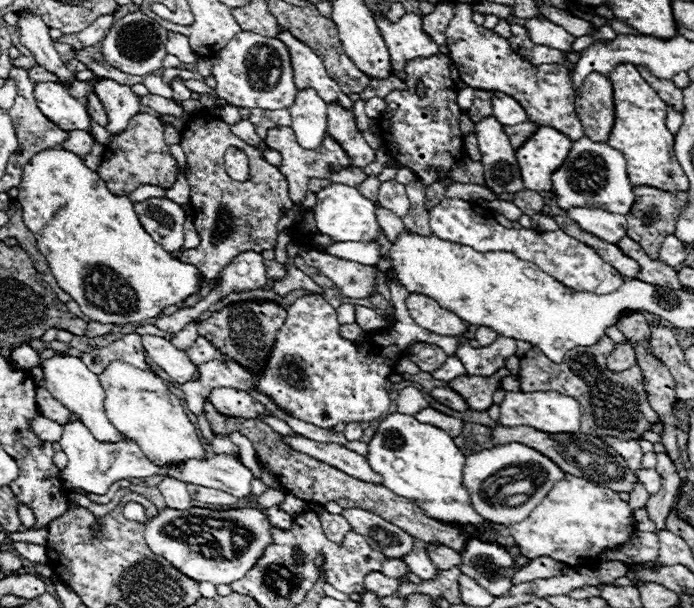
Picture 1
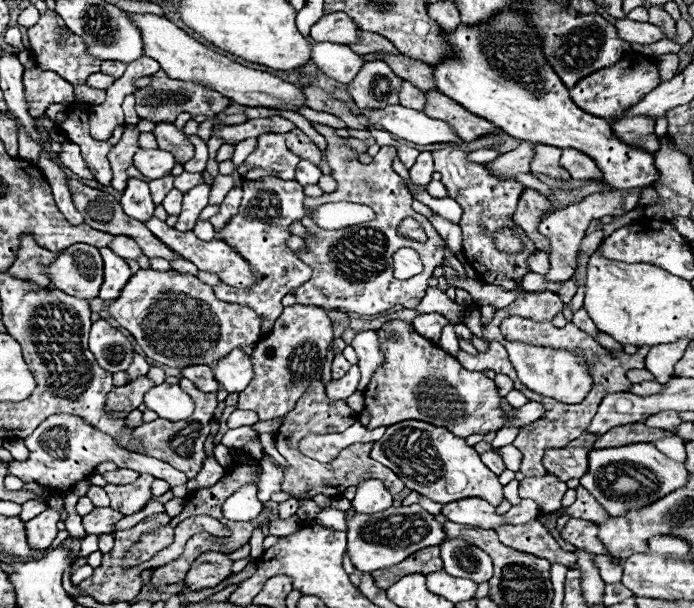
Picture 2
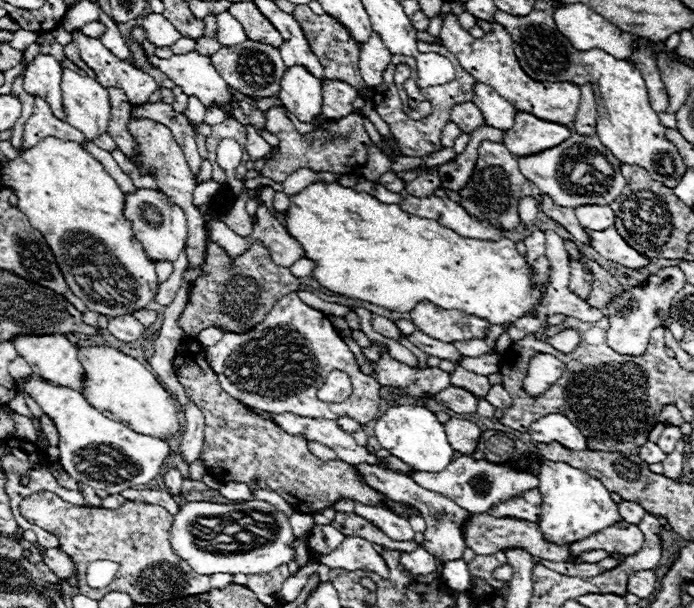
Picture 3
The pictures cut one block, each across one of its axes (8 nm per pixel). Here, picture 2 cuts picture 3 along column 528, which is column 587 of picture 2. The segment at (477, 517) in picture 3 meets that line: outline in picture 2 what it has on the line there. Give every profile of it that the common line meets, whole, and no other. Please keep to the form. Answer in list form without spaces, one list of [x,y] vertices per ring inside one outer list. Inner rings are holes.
[[[570,518],[568,524],[560,530],[560,534],[576,550],[584,550],[588,554],[608,554],[606,546],[598,540],[598,526],[592,522]]]

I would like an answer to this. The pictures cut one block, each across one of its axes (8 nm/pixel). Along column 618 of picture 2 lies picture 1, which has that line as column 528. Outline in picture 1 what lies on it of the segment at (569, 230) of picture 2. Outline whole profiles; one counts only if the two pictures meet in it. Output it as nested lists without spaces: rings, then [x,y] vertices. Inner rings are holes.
[[[522,190],[522,192],[516,192],[514,194],[514,204],[528,216],[532,214],[538,214],[542,212],[542,206],[544,206],[544,198],[538,194],[538,192],[532,192],[532,190]]]

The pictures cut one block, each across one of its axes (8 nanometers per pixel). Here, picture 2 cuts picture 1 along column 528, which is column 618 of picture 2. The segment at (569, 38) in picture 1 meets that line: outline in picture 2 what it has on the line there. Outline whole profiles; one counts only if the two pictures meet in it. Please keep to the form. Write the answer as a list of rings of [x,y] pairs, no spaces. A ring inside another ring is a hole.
[[[622,18],[622,20],[616,20],[614,26],[618,30],[618,36],[628,44],[648,46],[648,44],[654,44],[664,38],[662,30],[658,26],[648,24],[648,22],[634,22],[634,20]]]

